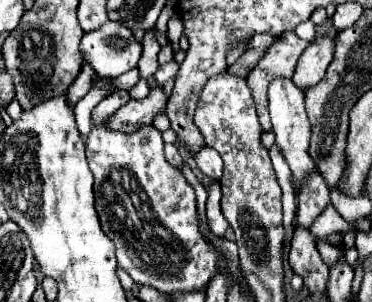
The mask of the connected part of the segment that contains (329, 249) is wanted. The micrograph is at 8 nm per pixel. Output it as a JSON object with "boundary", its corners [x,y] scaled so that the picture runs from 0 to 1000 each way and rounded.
{"boundary":[[[858,795],[852,801],[852,828],[858,828],[858,841],[863,841],[863,854],[868,854],[868,868],[879,881],[895,881],[906,868],[906,854],[917,848],[917,828],[906,815],[884,808],[879,795]]]}

